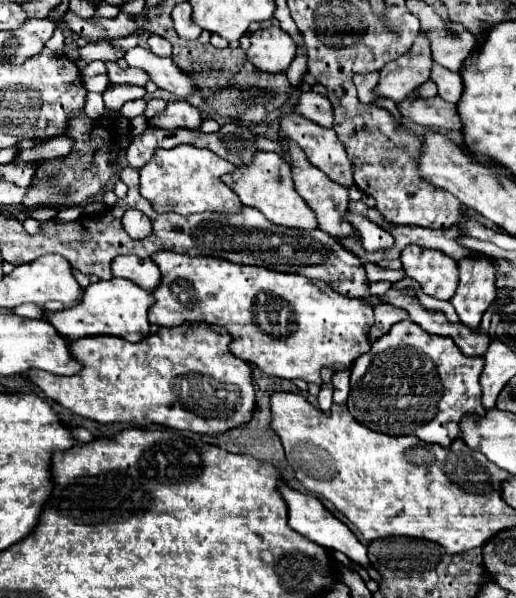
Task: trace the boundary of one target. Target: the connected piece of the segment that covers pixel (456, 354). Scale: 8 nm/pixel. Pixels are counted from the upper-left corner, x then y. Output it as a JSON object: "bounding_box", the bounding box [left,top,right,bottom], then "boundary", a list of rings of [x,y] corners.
{"bounding_box":[348,321,486,447],"boundary":[[[400,321],[392,325],[390,333],[372,343],[370,353],[360,355],[350,373],[350,395],[348,411],[352,417],[368,429],[384,435],[416,435],[422,441],[438,443],[448,447],[460,437],[460,421],[464,415],[482,417],[486,411],[480,405],[480,383],[482,357],[464,357],[450,337],[436,337],[420,329],[412,321]]]}

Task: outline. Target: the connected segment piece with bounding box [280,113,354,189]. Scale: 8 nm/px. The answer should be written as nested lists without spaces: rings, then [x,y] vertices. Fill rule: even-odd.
[[[294,113],[280,119],[280,129],[282,129],[282,133],[286,137],[290,137],[292,141],[296,141],[302,147],[308,161],[312,165],[316,165],[322,173],[326,173],[326,177],[330,177],[334,183],[338,183],[338,185],[342,185],[346,189],[354,185],[352,161],[348,159],[342,141],[336,137],[336,133],[332,129],[320,129],[320,125],[312,125],[312,121],[304,121],[304,117],[296,117]]]

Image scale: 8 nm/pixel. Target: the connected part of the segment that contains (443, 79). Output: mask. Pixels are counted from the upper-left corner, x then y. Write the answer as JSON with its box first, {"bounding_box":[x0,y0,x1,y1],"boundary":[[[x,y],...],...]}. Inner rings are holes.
{"bounding_box":[432,65,464,103],"boundary":[[[434,65],[432,69],[432,81],[438,85],[438,95],[448,103],[458,103],[464,91],[464,83],[460,73],[452,73],[450,69],[444,69],[440,65]]]}

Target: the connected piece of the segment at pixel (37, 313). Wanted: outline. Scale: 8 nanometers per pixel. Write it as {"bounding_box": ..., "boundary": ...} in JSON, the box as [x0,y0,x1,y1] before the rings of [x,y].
{"bounding_box":[14,305,44,319],"boundary":[[[20,305],[14,309],[14,313],[20,317],[28,317],[28,319],[40,319],[44,315],[44,309],[38,305]]]}

